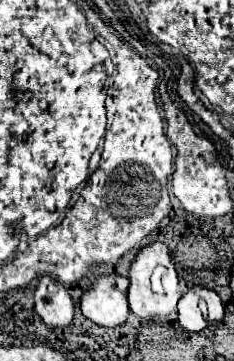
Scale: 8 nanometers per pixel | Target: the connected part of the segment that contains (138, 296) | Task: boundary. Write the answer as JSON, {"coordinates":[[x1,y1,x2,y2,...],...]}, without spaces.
{"coordinates":[[152,243,152,245,144,247,136,255,136,259,130,267,130,289,128,289,130,311,140,319,164,319,164,317,168,317,172,311,176,311,176,303,182,297,182,293,178,291,178,282,178,274,173,260,170,259,168,247,164,243]]}

